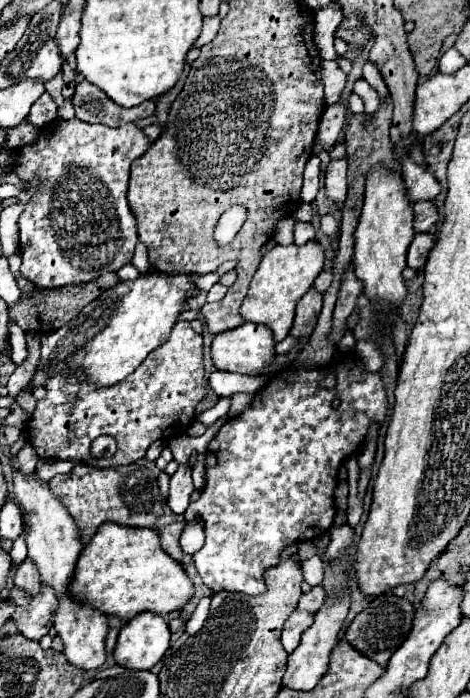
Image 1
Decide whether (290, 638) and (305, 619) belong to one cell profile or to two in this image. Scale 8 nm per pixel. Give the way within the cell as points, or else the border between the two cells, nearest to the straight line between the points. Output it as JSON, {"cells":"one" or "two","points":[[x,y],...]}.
{"cells":"one","points":[[297,629]]}

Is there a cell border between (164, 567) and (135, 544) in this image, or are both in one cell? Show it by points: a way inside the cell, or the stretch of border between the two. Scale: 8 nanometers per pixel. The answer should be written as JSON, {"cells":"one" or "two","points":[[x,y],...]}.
{"cells":"one","points":[[144,565]]}

